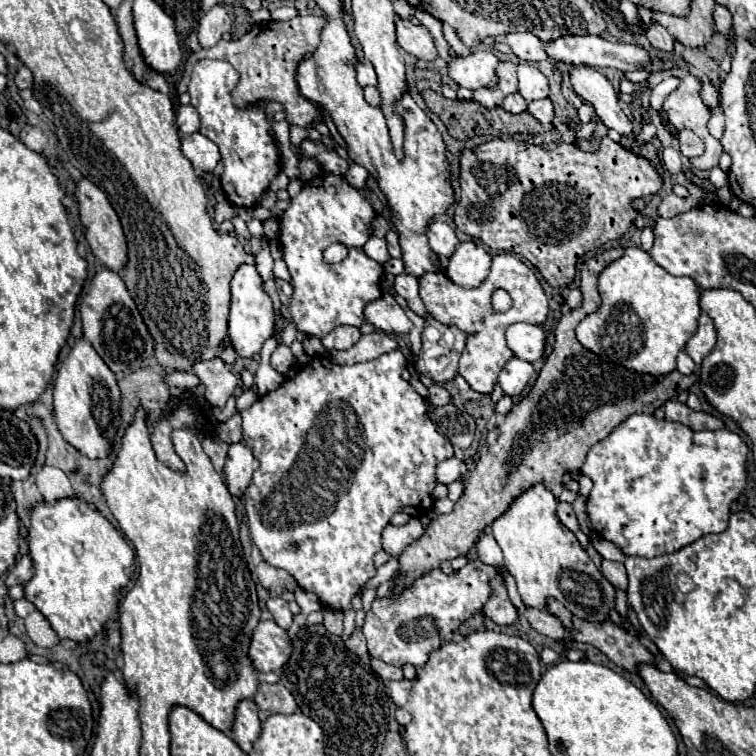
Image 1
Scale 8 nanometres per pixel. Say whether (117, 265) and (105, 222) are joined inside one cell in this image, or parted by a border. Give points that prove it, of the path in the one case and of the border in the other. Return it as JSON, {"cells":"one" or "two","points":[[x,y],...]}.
{"cells":"one","points":[[116,243]]}

